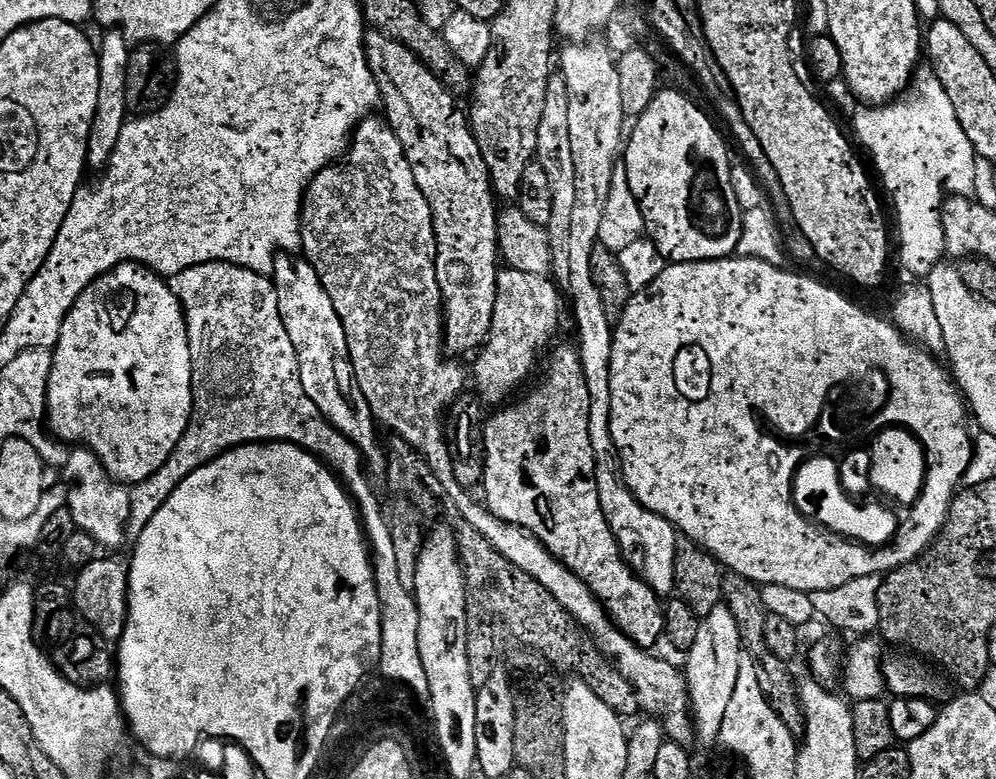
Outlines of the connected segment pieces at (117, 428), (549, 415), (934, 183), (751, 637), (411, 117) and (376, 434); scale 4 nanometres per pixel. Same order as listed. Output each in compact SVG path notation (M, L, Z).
M120 264L117 268L100 276L74 302L60 331L60 337L52 352L52 369L48 379L48 406L46 424L51 435L69 446L83 446L90 449L102 462L102 466L116 480L125 486L141 484L153 476L168 460L169 454L178 446L182 434L187 430L192 417L192 355L188 341L188 324L184 320L184 308L172 292L171 283L160 273L145 268L143 264Z
M568 344L555 348L551 349L552 357L548 360L544 381L525 400L517 399L487 417L482 500L502 522L517 524L538 537L544 543L544 549L560 559L596 595L619 632L626 634L626 638L633 640L639 648L652 650L664 636L665 605L652 587L624 561L606 522L606 514L602 514L602 502L598 502L594 446L590 446L590 390L586 390L584 367L580 353L573 345L572 348Z
M940 94L936 96L908 96L905 100L901 98L893 99L891 102L885 102L879 106L861 107L861 112L856 116L856 136L864 143L866 151L872 155L872 160L876 163L876 168L880 171L880 176L884 179L884 184L888 187L888 192L892 195L892 200L896 203L896 224L900 227L900 260L904 263L904 268L908 272L913 272L913 277L924 278L932 271L933 267L945 259L946 256L946 220L942 215L941 208L945 203L946 195L949 197L957 196L971 197L975 193L975 166L978 161L974 146L970 142L970 138L966 138L966 130L962 130L962 122L958 122L958 118L954 114L954 106L948 100L947 96Z
M728 572L724 578L724 598L723 603L734 614L734 622L738 622L738 634L743 651L747 659L754 662L754 670L758 678L760 694L772 702L772 710L782 718L782 722L794 734L800 734L804 731L804 714L800 710L800 701L798 699L798 688L792 684L792 672L789 661L778 658L770 646L766 646L766 622L769 615L766 606L762 602L760 593L761 585L755 584L753 580L742 578L736 572Z
M375 30L367 33L366 51L372 73L378 78L382 77L382 108L388 111L387 124L401 142L410 167L414 170L415 181L425 194L432 211L432 225L437 236L438 286L440 296L444 300L445 349L453 357L464 356L472 351L475 353L487 344L492 329L498 273L498 265L496 266L498 200L492 191L488 167L472 133L465 109L463 112L456 105L455 98L448 93L449 85L437 73L423 64L402 42L390 40Z
M279 253L275 260L272 281L278 294L278 310L282 314L286 334L290 334L290 342L294 342L298 354L302 390L306 390L310 402L318 406L320 413L351 444L358 446L364 456L367 471L373 477L387 477L388 458L382 440L380 444L381 429L372 417L366 394L362 394L358 386L342 320L334 310L332 300L322 286L318 274L305 257Z

